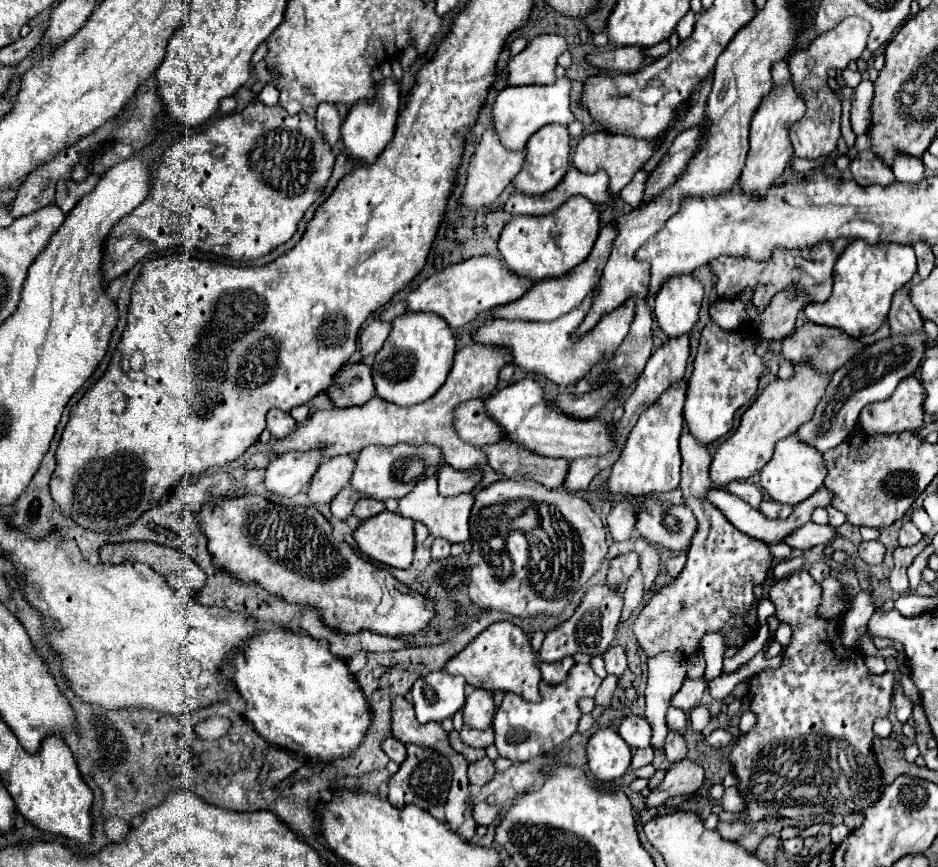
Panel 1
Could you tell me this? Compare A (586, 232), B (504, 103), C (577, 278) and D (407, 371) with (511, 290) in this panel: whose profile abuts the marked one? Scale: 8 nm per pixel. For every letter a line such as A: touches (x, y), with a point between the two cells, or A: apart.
A: touches (514, 271)
B: apart
C: touches (515, 299)
D: touches (437, 314)

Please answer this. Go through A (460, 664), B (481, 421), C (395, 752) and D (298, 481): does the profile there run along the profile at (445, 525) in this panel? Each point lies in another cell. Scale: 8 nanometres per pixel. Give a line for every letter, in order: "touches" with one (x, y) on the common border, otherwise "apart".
A: apart
B: apart
C: apart
D: apart

